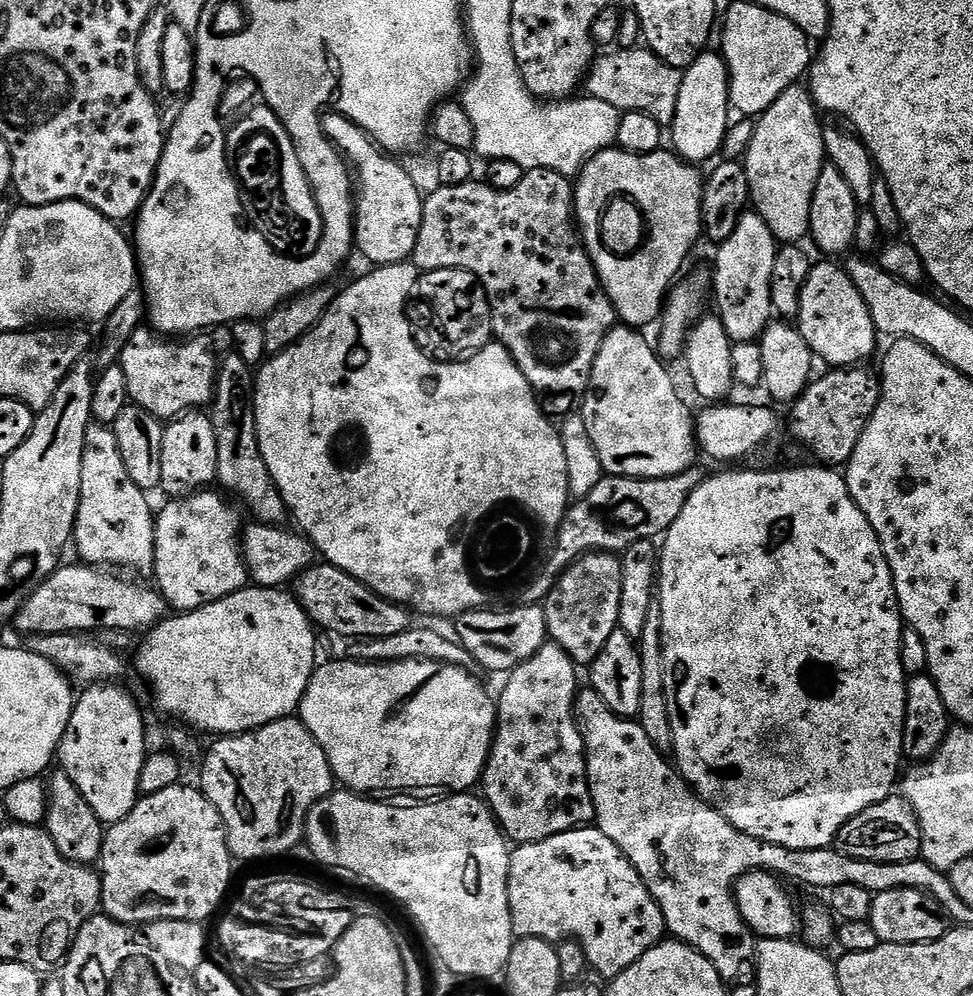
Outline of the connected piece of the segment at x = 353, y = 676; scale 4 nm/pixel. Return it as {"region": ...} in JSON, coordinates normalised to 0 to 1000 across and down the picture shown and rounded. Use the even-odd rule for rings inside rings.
{"region":[[[350,661],[350,663],[341,663],[338,667],[330,666],[328,670],[326,670],[325,674],[321,676],[321,680],[319,681],[319,685],[314,689],[314,697],[310,701],[310,705],[308,706],[308,710],[306,712],[306,722],[311,725],[311,727],[319,733],[319,737],[324,743],[327,745],[327,749],[331,749],[331,753],[335,757],[335,761],[339,765],[339,769],[341,770],[341,778],[344,780],[346,784],[349,783],[355,792],[361,793],[367,797],[391,797],[386,795],[415,795],[418,791],[460,791],[461,796],[465,797],[477,797],[482,793],[488,792],[485,791],[494,786],[495,780],[497,778],[497,770],[502,767],[502,758],[506,756],[506,744],[510,737],[510,708],[511,704],[509,702],[506,703],[502,700],[502,695],[496,691],[495,688],[489,684],[490,680],[486,678],[484,675],[480,675],[479,673],[475,673],[471,669],[467,669],[466,667],[451,667],[448,663],[398,663],[395,667],[380,667],[373,663],[359,663],[357,661]]]}

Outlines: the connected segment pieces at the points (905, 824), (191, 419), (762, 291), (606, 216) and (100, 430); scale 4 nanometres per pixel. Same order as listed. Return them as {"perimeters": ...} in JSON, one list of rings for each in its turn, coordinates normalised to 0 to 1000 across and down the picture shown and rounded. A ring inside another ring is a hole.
{"perimeters":[[[[918,797],[886,813],[860,837],[857,844],[859,854],[867,859],[898,865],[931,865],[946,859],[946,826],[939,813],[928,798]]],[[[210,412],[190,414],[170,429],[166,440],[166,484],[170,499],[184,500],[213,491],[223,481],[224,440],[220,436],[217,417]]],[[[775,211],[765,214],[765,218],[754,227],[754,233],[750,239],[739,242],[736,253],[736,270],[730,277],[730,289],[736,292],[735,312],[740,318],[742,327],[746,327],[746,335],[752,340],[753,345],[763,343],[780,342],[782,335],[789,330],[795,321],[795,310],[793,308],[793,276],[795,275],[795,259],[800,242],[793,236],[791,227]]],[[[630,147],[608,157],[592,179],[589,210],[597,240],[640,326],[658,331],[677,320],[697,273],[721,237],[724,179],[717,172],[689,151],[652,156]]],[[[102,424],[91,425],[84,452],[84,492],[78,517],[76,550],[83,563],[96,568],[118,568],[123,572],[137,570],[148,574],[158,567],[160,524],[158,510],[152,507],[149,491],[138,488],[129,473],[129,464],[121,453],[121,440],[114,429]]]]}

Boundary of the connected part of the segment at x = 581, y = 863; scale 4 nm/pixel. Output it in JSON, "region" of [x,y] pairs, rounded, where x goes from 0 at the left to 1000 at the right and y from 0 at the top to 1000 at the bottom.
{"region":[[[612,829],[588,831],[553,845],[530,847],[522,861],[522,909],[526,935],[531,941],[548,940],[568,946],[591,944],[602,954],[605,973],[624,982],[639,978],[639,974],[656,966],[664,954],[684,940],[680,914],[660,886],[656,873]]]}

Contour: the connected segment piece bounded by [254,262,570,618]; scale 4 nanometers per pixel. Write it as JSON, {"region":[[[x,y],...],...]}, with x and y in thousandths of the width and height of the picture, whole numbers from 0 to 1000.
{"region":[[[393,265],[383,268],[382,273],[366,281],[355,293],[350,292],[345,301],[337,309],[337,314],[321,332],[300,345],[292,353],[283,354],[272,360],[262,374],[263,392],[263,431],[265,444],[269,452],[269,460],[277,472],[277,480],[284,485],[284,491],[290,496],[292,509],[305,522],[307,533],[316,538],[322,551],[329,554],[334,563],[350,570],[356,576],[368,580],[380,592],[395,598],[407,606],[414,606],[424,615],[433,614],[436,618],[461,618],[468,620],[476,614],[493,612],[498,609],[498,591],[492,585],[472,586],[469,583],[469,566],[465,562],[456,562],[460,558],[459,550],[465,546],[465,537],[469,529],[484,514],[505,515],[509,506],[518,506],[527,502],[527,507],[555,512],[563,526],[576,529],[580,517],[586,509],[584,492],[584,469],[582,468],[582,452],[576,439],[576,430],[561,417],[552,395],[548,394],[543,381],[528,363],[528,359],[513,343],[503,343],[490,348],[482,361],[474,365],[451,365],[443,361],[428,346],[428,337],[415,318],[415,308],[419,305],[419,296],[425,293],[430,281],[430,270],[427,265]]]}

